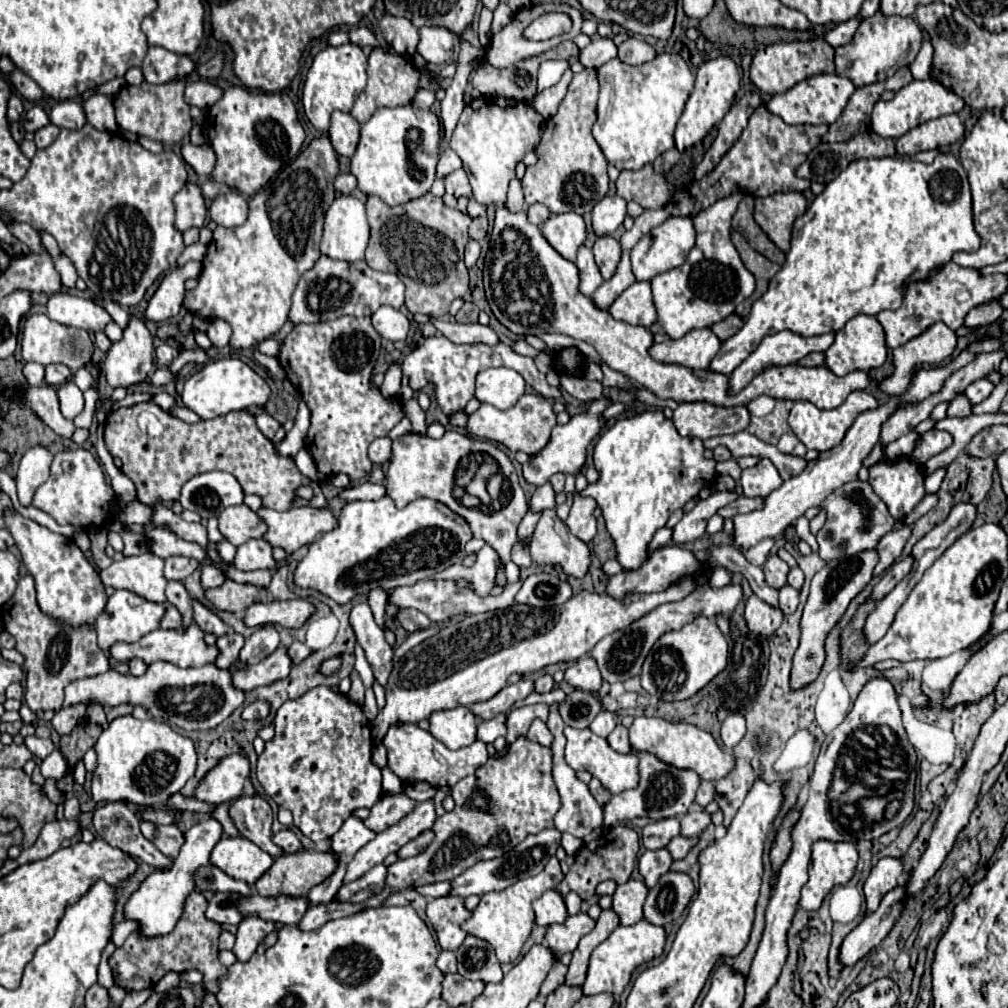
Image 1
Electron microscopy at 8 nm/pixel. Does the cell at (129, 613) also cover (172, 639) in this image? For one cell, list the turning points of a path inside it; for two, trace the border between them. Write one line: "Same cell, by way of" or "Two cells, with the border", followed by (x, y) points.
Two cells, with the border (108, 654), (110, 648), (115, 643), (136, 643), (147, 633), (160, 628)

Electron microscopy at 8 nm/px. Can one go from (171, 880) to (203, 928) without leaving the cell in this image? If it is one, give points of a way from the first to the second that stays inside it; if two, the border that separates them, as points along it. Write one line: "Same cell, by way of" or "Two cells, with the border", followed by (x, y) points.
Two cells, with the border (136, 932), (141, 937), (147, 939), (163, 937), (163, 935), (171, 933), (177, 921), (183, 915), (187, 897), (196, 888)

